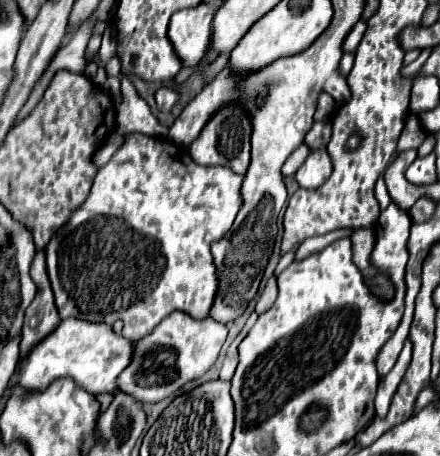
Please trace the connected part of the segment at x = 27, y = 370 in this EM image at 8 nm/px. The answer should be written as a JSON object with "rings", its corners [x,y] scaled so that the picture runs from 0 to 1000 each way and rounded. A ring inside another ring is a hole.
{"rings":[[[150,697],[50,794],[41,842],[59,855],[95,860],[132,829],[164,829],[182,851],[214,868],[232,860],[259,864],[268,855],[268,825],[295,794],[300,776],[305,754],[282,737],[268,737],[245,711]]]}

